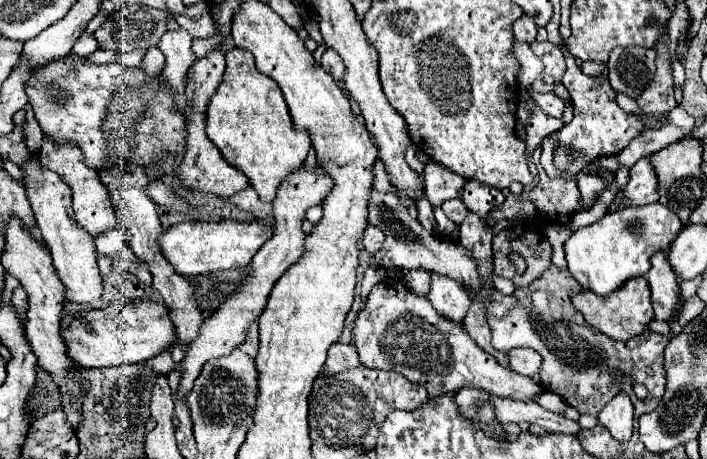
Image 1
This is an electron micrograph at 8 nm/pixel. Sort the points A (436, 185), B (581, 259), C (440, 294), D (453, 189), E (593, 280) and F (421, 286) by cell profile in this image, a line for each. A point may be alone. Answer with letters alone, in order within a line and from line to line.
A D
B E
C
F

